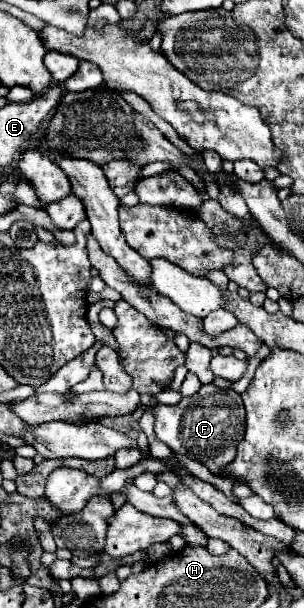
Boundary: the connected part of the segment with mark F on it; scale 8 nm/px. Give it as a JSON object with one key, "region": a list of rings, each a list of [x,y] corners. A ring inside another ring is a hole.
{"region":[[[213,384],[201,386],[201,390],[189,398],[181,398],[175,406],[153,406],[155,434],[175,454],[183,454],[205,464],[213,474],[227,474],[227,466],[233,462],[237,444],[245,434],[245,408],[235,390],[221,390]]]}

